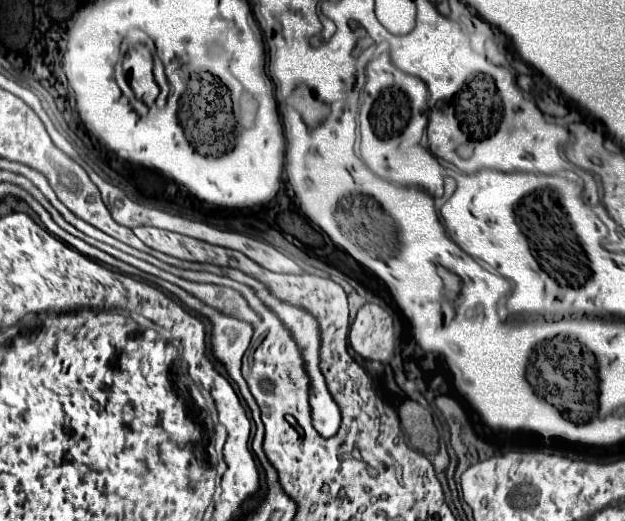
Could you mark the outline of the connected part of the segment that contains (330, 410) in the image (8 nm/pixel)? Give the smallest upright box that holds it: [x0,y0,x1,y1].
[315,387,341,437]

